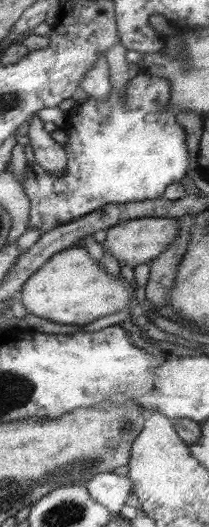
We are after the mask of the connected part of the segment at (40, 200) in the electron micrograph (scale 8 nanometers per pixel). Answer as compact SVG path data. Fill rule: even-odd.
M139 71L127 81L121 92L110 89L105 101L88 97L82 105L68 110L62 126L68 135L63 146L68 159L63 175L53 177L38 165L25 167L26 179L21 183L21 189L30 205L27 230L37 230L42 234L75 221L97 207L157 199L171 184L178 184L182 177L188 175L190 153L186 133L174 119L170 107L166 107L168 96L168 81Z

